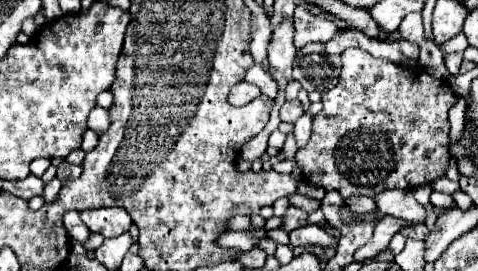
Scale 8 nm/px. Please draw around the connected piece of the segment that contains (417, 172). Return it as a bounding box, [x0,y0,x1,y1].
[296,48,456,198]

